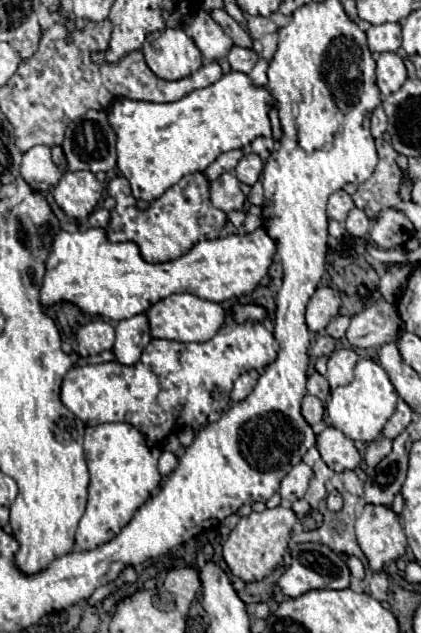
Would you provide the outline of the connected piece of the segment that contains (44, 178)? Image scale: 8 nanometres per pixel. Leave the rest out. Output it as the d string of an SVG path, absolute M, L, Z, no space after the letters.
M34 146L24 154L20 172L22 172L22 178L38 192L46 192L62 178L62 172L52 162L50 148L46 146Z

